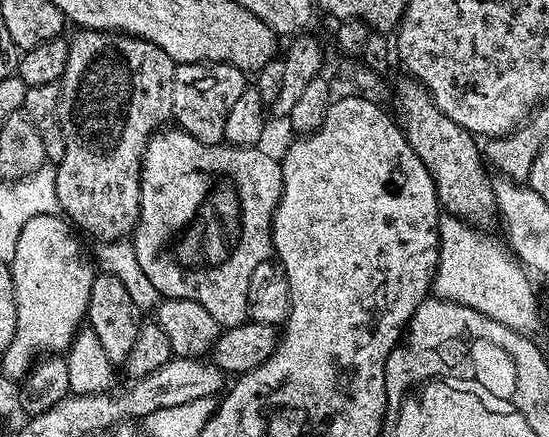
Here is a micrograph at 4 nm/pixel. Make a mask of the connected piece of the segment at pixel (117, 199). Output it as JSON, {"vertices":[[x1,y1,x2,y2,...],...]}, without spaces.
{"vertices":[[81,29,69,41,67,67,60,79,59,123,65,140,63,159,56,162,55,191,60,212,78,230,86,229,98,242,128,238,139,219,141,158,145,144,173,117,171,91,175,63,167,51,130,33]]}

